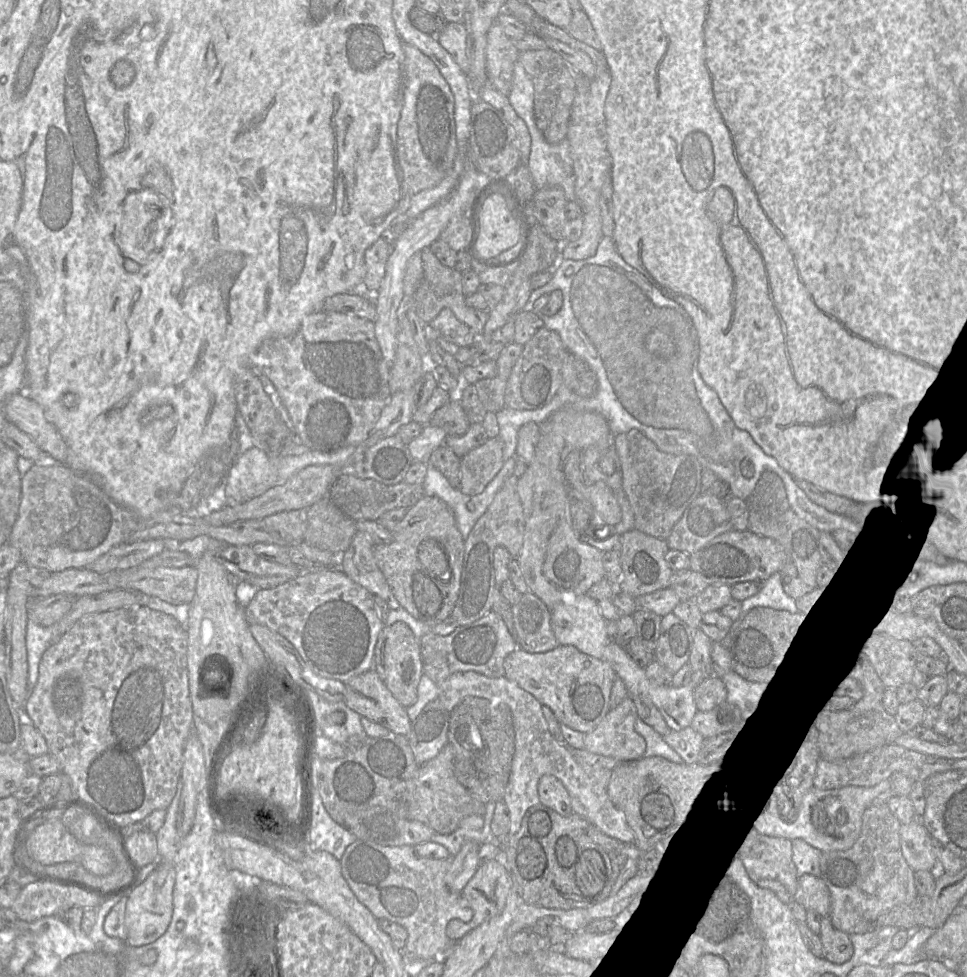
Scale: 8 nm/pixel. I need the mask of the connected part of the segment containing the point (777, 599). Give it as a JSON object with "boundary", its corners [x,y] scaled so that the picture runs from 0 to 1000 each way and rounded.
{"boundary":[[[801,585],[790,594],[782,608],[766,615],[766,628],[772,627],[783,620],[813,624],[819,627],[825,626],[822,614],[811,606],[806,585]]]}

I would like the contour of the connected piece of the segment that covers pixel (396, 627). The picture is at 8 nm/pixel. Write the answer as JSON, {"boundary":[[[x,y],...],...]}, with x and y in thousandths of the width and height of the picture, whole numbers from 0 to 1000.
{"boundary":[[[411,636],[403,641],[397,641],[387,664],[385,686],[417,724],[421,725],[429,721],[431,703],[438,689],[433,654],[420,638]]]}

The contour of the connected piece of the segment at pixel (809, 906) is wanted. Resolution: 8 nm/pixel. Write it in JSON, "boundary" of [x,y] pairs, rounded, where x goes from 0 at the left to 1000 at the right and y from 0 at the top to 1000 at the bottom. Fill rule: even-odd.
{"boundary":[[[831,895],[825,899],[825,908],[820,921],[835,931],[841,931],[852,938],[857,938],[859,929],[858,913],[848,897]]]}

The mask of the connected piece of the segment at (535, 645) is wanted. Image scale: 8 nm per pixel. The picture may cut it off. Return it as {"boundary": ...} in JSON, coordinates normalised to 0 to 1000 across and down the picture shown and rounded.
{"boundary":[[[548,605],[528,620],[536,663],[547,668],[562,668],[578,660],[570,643],[569,624]]]}

